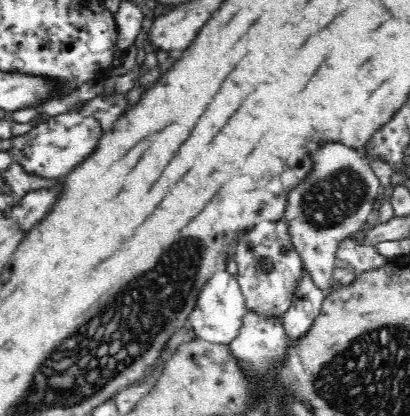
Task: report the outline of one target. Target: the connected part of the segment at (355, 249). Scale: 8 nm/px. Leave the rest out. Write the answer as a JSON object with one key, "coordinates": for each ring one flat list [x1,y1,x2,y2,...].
{"coordinates":[[347,238,339,244,337,258,339,263,351,265,355,273,381,268,391,260,379,253,377,245,366,245,355,238]]}

